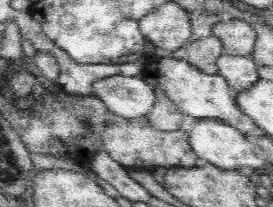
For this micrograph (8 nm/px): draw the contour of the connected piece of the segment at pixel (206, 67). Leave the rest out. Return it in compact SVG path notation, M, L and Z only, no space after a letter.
M216 36L202 37L194 43L186 43L187 63L204 71L206 74L217 74L218 58L224 53L223 43Z

